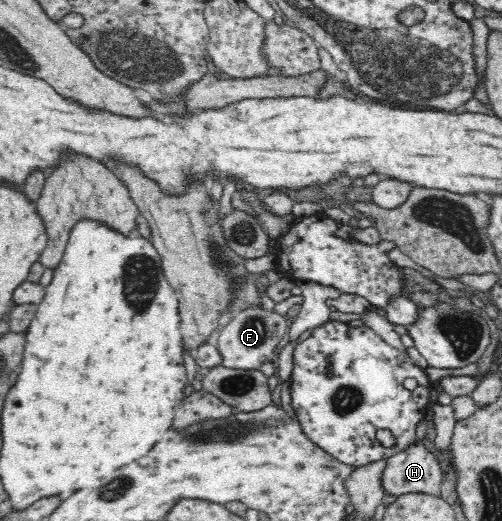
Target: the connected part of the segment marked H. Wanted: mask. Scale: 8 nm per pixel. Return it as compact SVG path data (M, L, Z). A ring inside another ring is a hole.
M418 442L413 448L386 460L381 487L389 496L427 492L440 496L443 475L435 455Z

